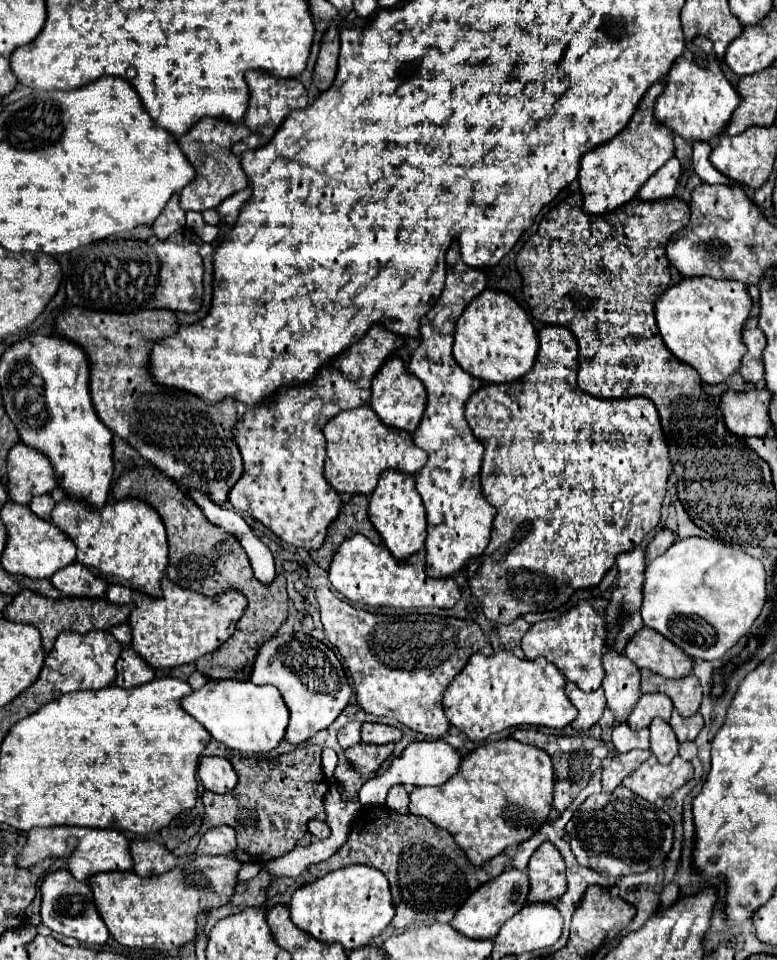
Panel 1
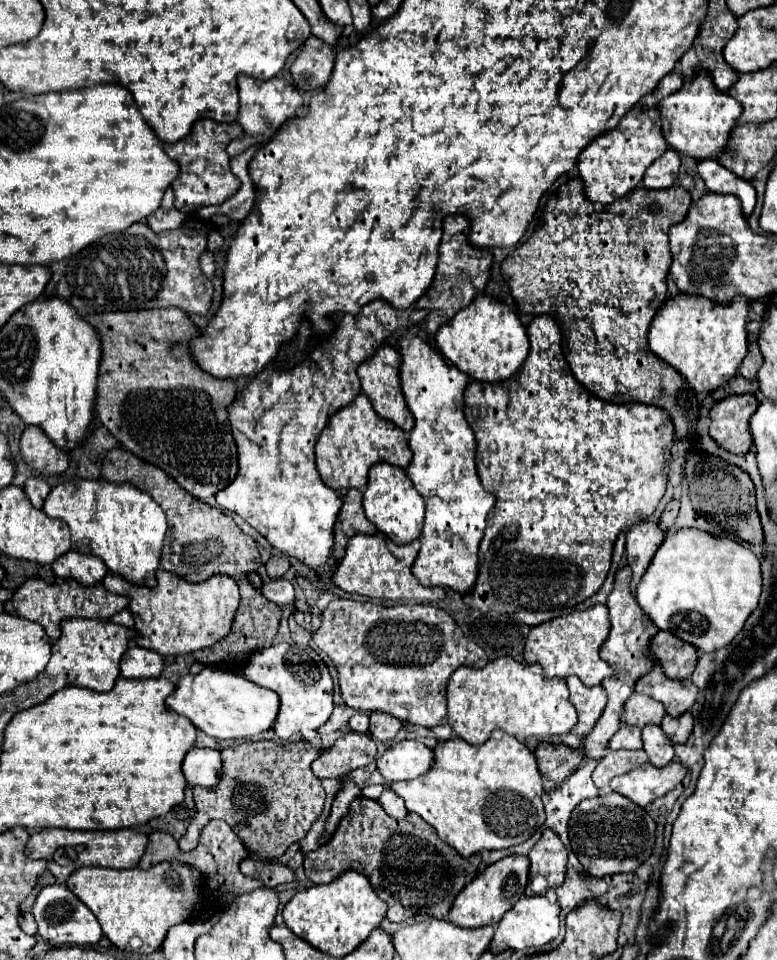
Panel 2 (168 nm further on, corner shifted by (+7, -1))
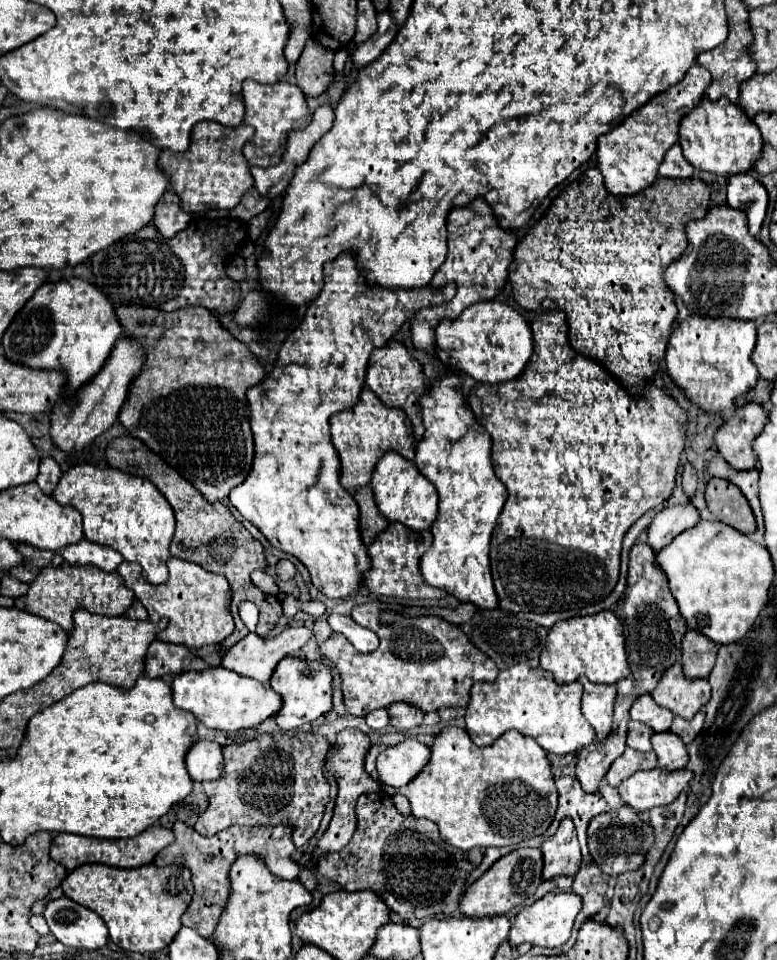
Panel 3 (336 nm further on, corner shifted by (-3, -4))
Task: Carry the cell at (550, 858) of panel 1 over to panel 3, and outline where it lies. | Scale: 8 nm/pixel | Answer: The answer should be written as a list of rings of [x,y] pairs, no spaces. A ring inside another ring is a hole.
[[[564,819],[558,831],[544,841],[542,845],[544,855],[544,871],[542,879],[550,881],[556,875],[574,877],[580,867],[580,845],[574,835],[574,823]]]

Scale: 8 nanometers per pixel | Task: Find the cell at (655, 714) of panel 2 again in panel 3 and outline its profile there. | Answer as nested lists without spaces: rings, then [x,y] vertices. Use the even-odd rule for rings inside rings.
[[[642,695],[638,701],[634,701],[634,705],[632,705],[632,709],[630,709],[630,717],[632,717],[634,721],[646,723],[646,725],[652,727],[656,733],[670,729],[672,719],[674,719],[674,715],[672,715],[668,709],[660,707],[650,695]]]

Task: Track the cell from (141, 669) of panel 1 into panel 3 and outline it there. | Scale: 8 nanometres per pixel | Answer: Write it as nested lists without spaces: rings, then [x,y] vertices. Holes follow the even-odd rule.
[[[154,641],[146,653],[144,675],[148,675],[148,677],[178,675],[186,669],[186,657],[188,657],[188,669],[204,671],[210,667],[204,659],[200,659],[198,655],[194,655],[190,649],[186,649],[182,645]]]

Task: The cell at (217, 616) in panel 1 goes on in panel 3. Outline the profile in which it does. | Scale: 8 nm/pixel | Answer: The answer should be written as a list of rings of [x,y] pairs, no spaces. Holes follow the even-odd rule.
[[[168,559],[168,569],[170,577],[162,585],[150,585],[144,577],[138,565],[134,563],[120,563],[118,575],[122,575],[124,585],[134,591],[136,599],[146,607],[148,619],[152,623],[160,619],[168,619],[168,627],[158,633],[158,639],[166,643],[176,643],[184,645],[188,649],[200,649],[208,645],[222,643],[228,635],[234,631],[234,621],[230,613],[230,599],[232,599],[232,589],[228,581],[220,575],[204,571],[196,563],[186,563],[180,559]]]

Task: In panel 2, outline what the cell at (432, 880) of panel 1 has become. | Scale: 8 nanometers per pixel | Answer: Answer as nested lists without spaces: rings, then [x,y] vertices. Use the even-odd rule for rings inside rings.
[[[358,796],[332,838],[304,858],[304,868],[314,884],[330,884],[348,870],[364,874],[388,904],[388,920],[404,922],[420,914],[444,918],[456,894],[466,886],[466,876],[474,876],[480,862],[478,854],[462,858],[454,848],[442,844],[436,830],[420,816],[408,814],[402,820],[394,820],[376,800]]]

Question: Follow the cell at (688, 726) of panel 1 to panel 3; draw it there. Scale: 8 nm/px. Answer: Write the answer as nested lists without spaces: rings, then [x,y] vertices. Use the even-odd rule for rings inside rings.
[[[698,713],[694,715],[694,719],[682,719],[682,717],[676,717],[670,731],[676,733],[686,745],[694,741],[694,737],[698,735],[698,731],[702,729],[702,723],[704,723],[704,713]]]

